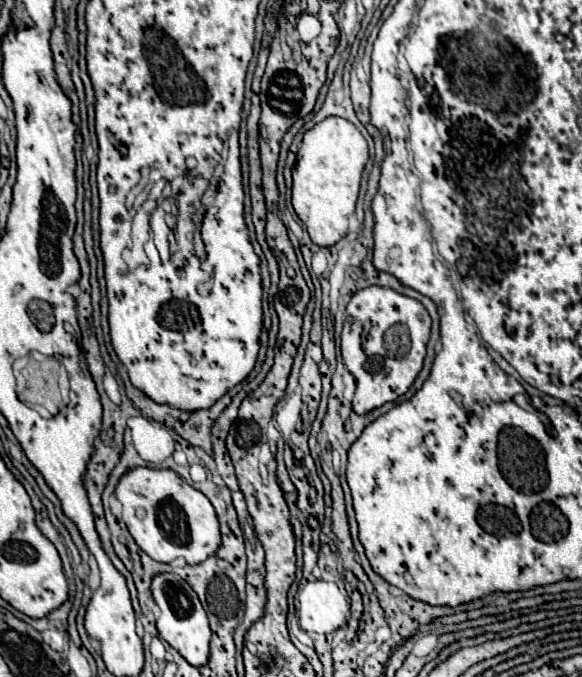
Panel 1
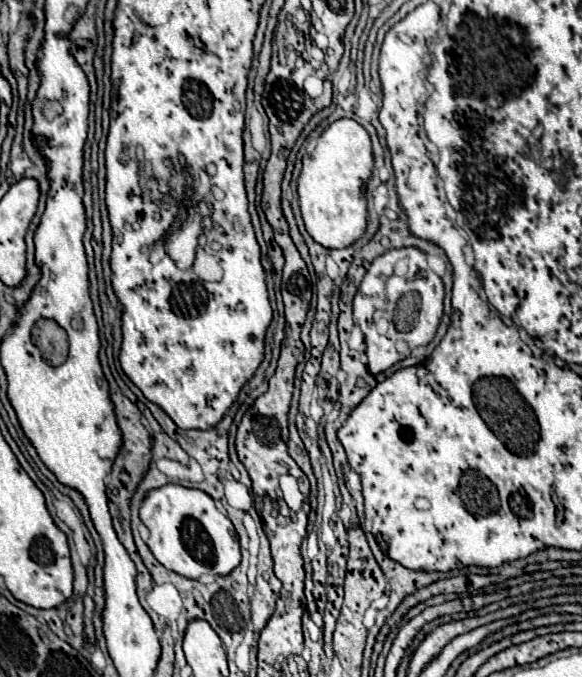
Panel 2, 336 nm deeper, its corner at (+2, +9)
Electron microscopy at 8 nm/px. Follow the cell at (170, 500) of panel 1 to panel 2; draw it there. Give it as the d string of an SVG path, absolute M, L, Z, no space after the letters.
M173 483L151 489L141 503L139 517L149 529L147 547L155 559L183 577L199 579L201 575L227 575L241 561L239 537L233 523L219 513L215 501L205 491Z

